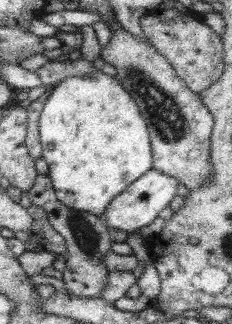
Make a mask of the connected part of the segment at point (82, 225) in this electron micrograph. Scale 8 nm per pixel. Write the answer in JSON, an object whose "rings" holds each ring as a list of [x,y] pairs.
{"rings":[[[38,175],[38,179],[34,179],[34,185],[30,187],[30,191],[26,191],[26,197],[30,199],[30,205],[36,205],[46,213],[48,225],[66,241],[66,255],[64,255],[66,269],[62,271],[62,283],[66,285],[66,289],[76,297],[98,299],[102,293],[102,287],[106,285],[106,279],[108,279],[108,271],[100,263],[100,259],[106,253],[112,253],[112,243],[108,237],[110,233],[108,233],[104,221],[86,211],[72,211],[72,209],[60,205],[48,175]]]}

